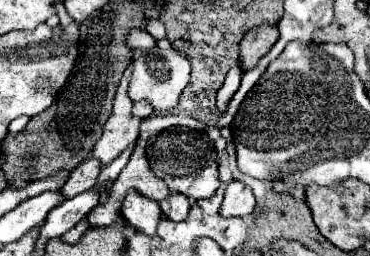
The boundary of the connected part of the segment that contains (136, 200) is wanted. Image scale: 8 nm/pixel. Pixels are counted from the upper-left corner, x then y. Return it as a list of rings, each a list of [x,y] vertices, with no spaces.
[[[130,192],[122,206],[122,216],[128,220],[130,226],[134,226],[138,232],[144,232],[148,236],[156,234],[156,226],[162,218],[160,206],[154,200],[148,200],[146,196],[138,192]]]

